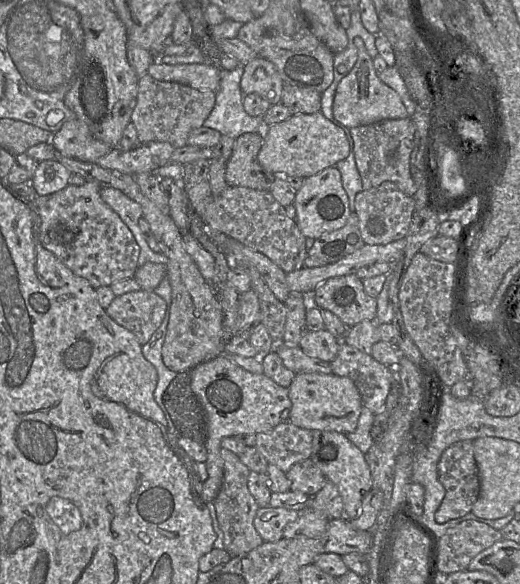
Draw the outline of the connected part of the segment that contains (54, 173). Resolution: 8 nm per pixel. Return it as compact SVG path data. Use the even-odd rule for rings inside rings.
M45 160L38 164L31 184L38 196L50 196L70 185L71 175L59 160Z

